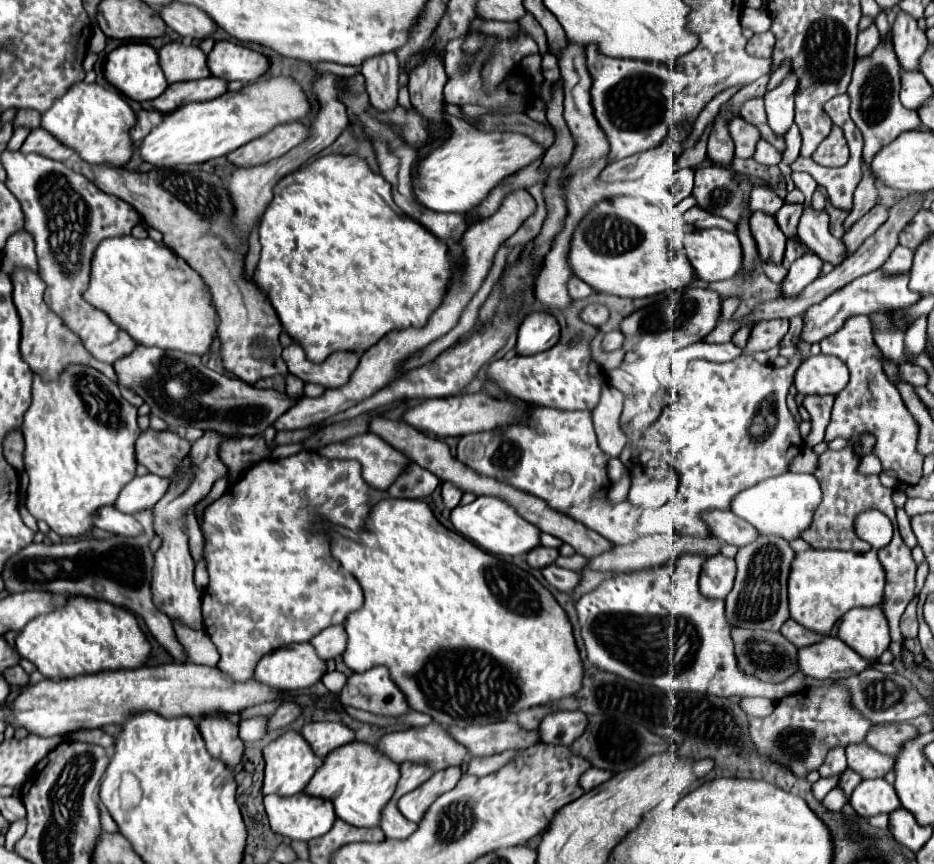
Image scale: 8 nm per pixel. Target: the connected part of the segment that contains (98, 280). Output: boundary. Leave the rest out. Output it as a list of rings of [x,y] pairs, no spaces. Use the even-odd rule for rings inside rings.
[[[128,234],[106,238],[98,244],[92,256],[90,284],[84,292],[84,300],[106,312],[110,320],[118,324],[124,332],[128,332],[136,342],[202,356],[210,348],[210,342],[216,334],[216,308],[210,304],[212,296],[206,290],[208,288],[204,288],[202,276],[196,270],[192,270],[164,242],[156,244],[152,238],[138,240],[132,234]]]

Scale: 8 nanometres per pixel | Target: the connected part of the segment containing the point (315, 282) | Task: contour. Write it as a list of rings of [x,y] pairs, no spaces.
[[[322,156],[312,160],[310,164],[306,164],[304,168],[284,176],[276,186],[274,186],[274,200],[270,202],[270,206],[266,208],[262,220],[260,220],[260,244],[262,244],[262,252],[260,252],[260,262],[254,270],[254,284],[268,296],[270,304],[274,306],[284,332],[288,332],[288,336],[298,342],[308,360],[312,362],[322,362],[326,360],[326,356],[330,352],[336,350],[356,350],[356,348],[370,348],[372,344],[376,344],[384,334],[388,334],[390,330],[396,328],[406,328],[406,326],[424,326],[430,318],[430,314],[438,308],[438,304],[442,302],[442,296],[448,288],[448,280],[452,276],[452,266],[448,262],[448,246],[438,240],[432,232],[428,232],[426,228],[422,228],[418,222],[410,220],[392,200],[392,192],[390,192],[390,184],[384,180],[384,176],[374,174],[368,164],[358,158],[358,156]]]

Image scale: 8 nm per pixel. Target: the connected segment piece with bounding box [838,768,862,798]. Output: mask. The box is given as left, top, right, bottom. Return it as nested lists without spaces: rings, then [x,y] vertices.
[[[846,770],[846,778],[842,778],[840,782],[838,782],[838,786],[844,790],[844,794],[846,794],[846,798],[850,798],[850,794],[854,792],[854,788],[858,786],[862,782],[862,778],[854,772],[854,770]]]

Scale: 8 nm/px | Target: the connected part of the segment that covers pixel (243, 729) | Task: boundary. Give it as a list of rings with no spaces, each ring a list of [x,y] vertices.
[[[252,716],[240,722],[240,738],[244,742],[254,742],[254,740],[262,740],[266,736],[266,728],[268,728],[268,718],[266,716]]]

